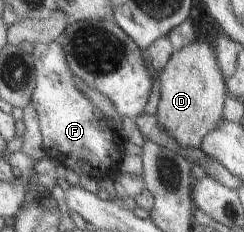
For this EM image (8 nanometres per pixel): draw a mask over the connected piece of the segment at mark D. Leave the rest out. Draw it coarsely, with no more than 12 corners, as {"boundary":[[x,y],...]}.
{"boundary":[[196,40],[163,67],[157,123],[199,148],[223,119],[226,83]]}

